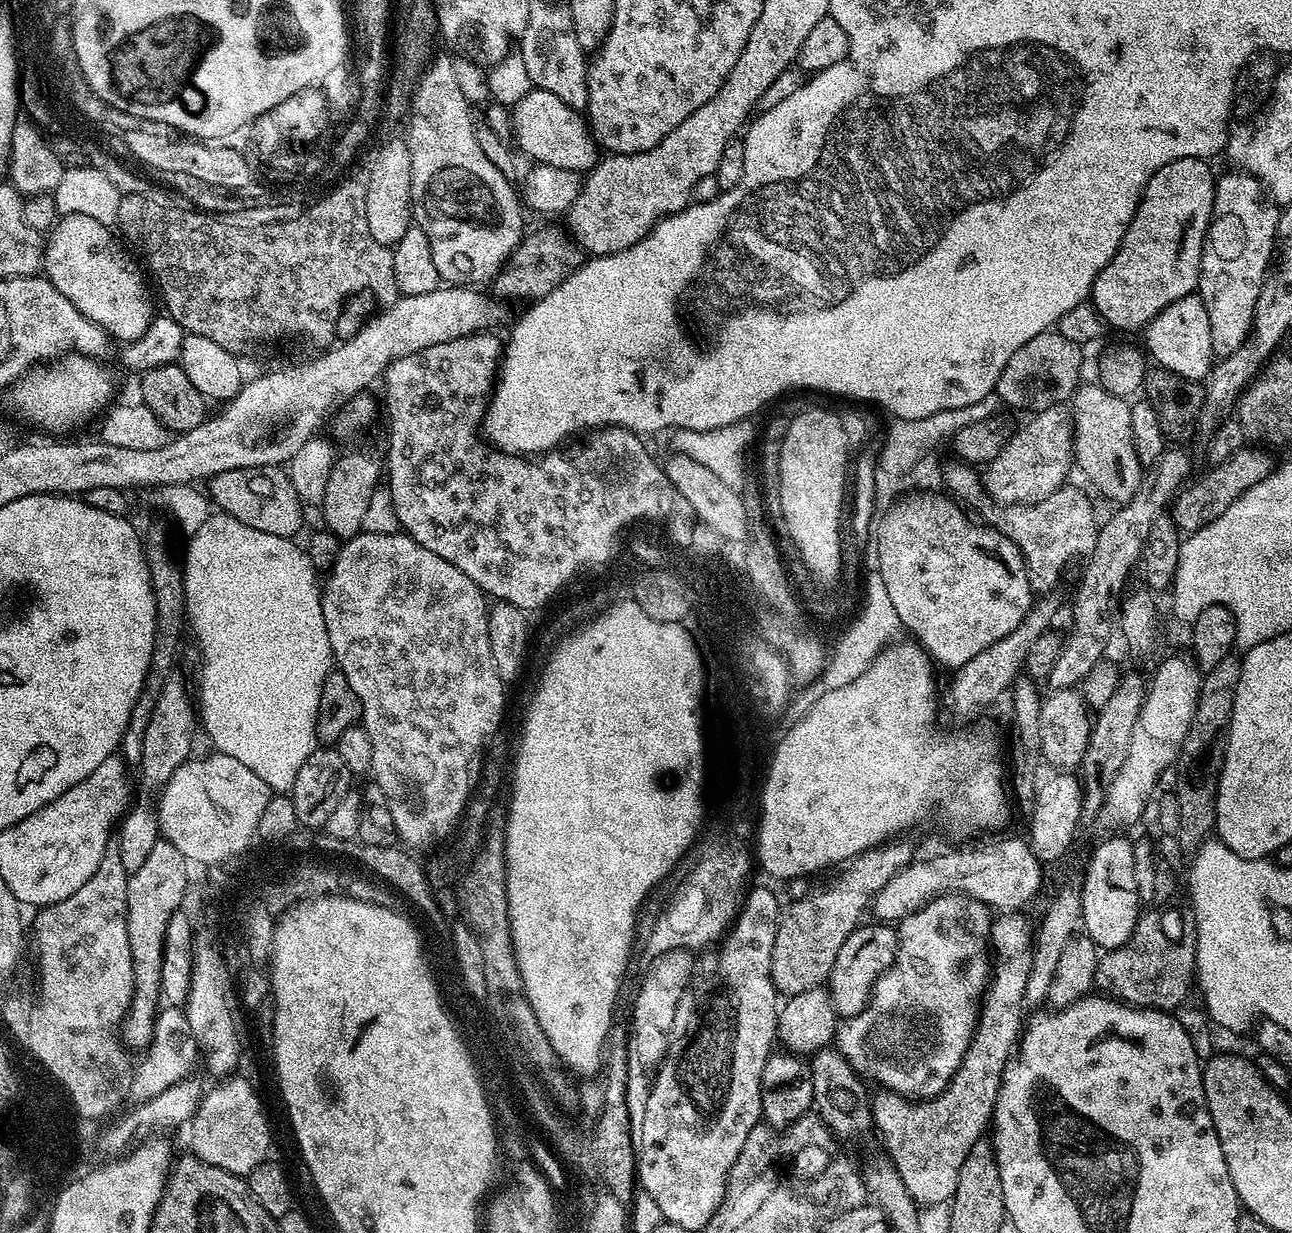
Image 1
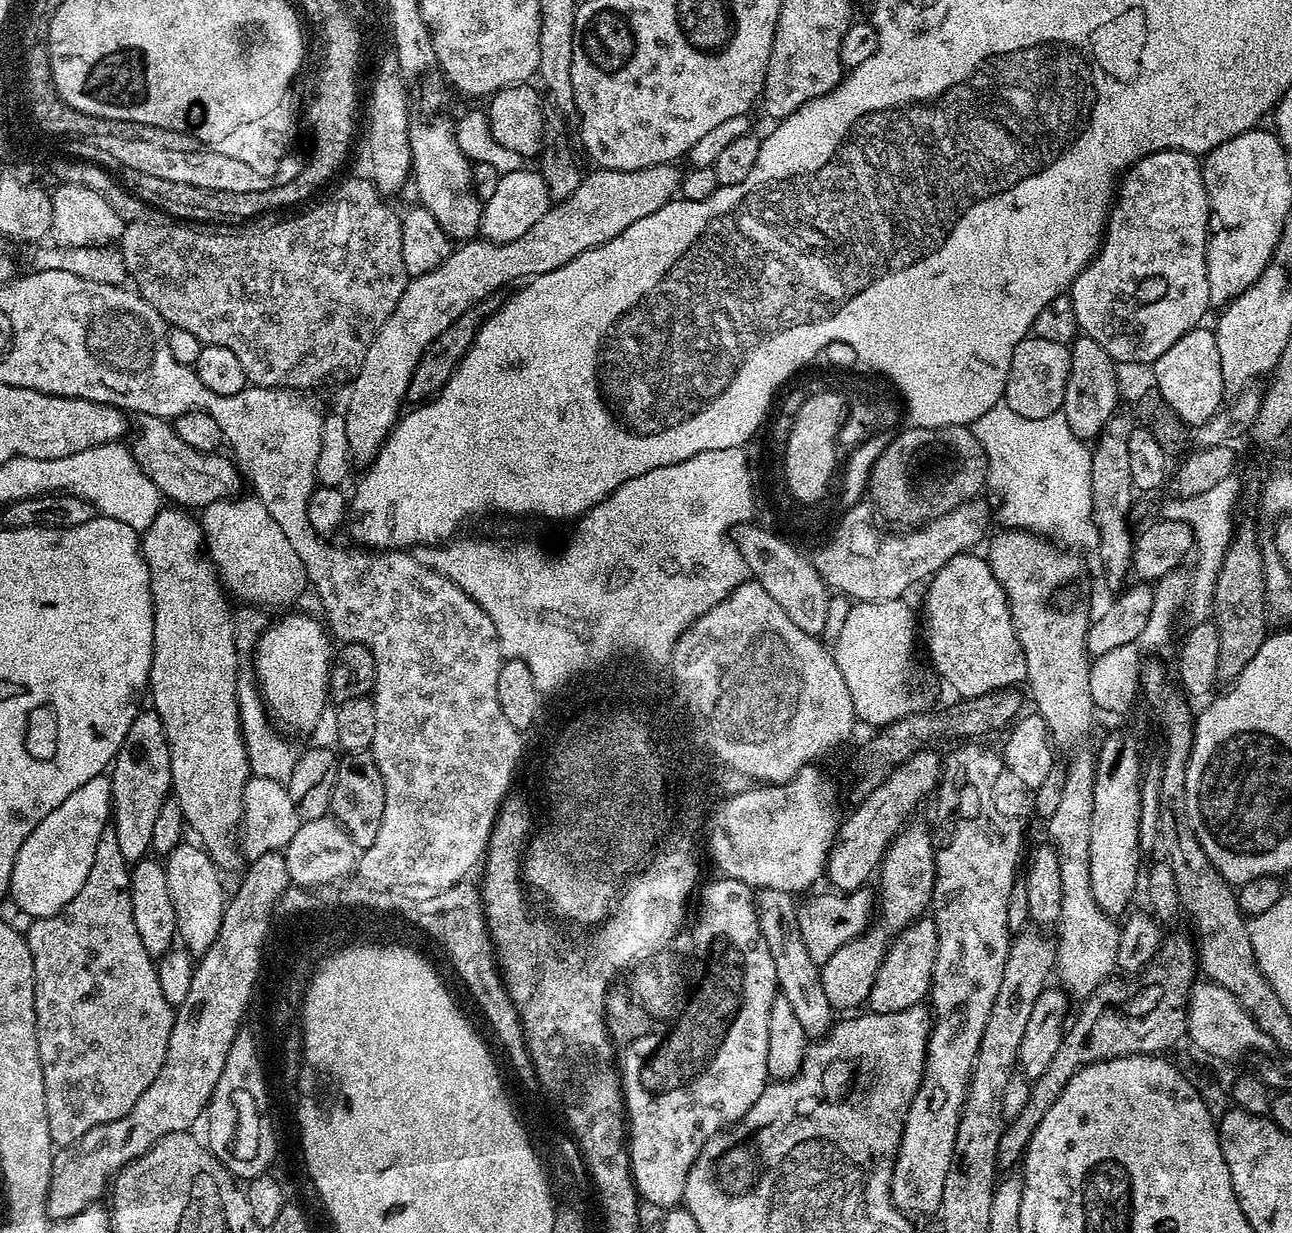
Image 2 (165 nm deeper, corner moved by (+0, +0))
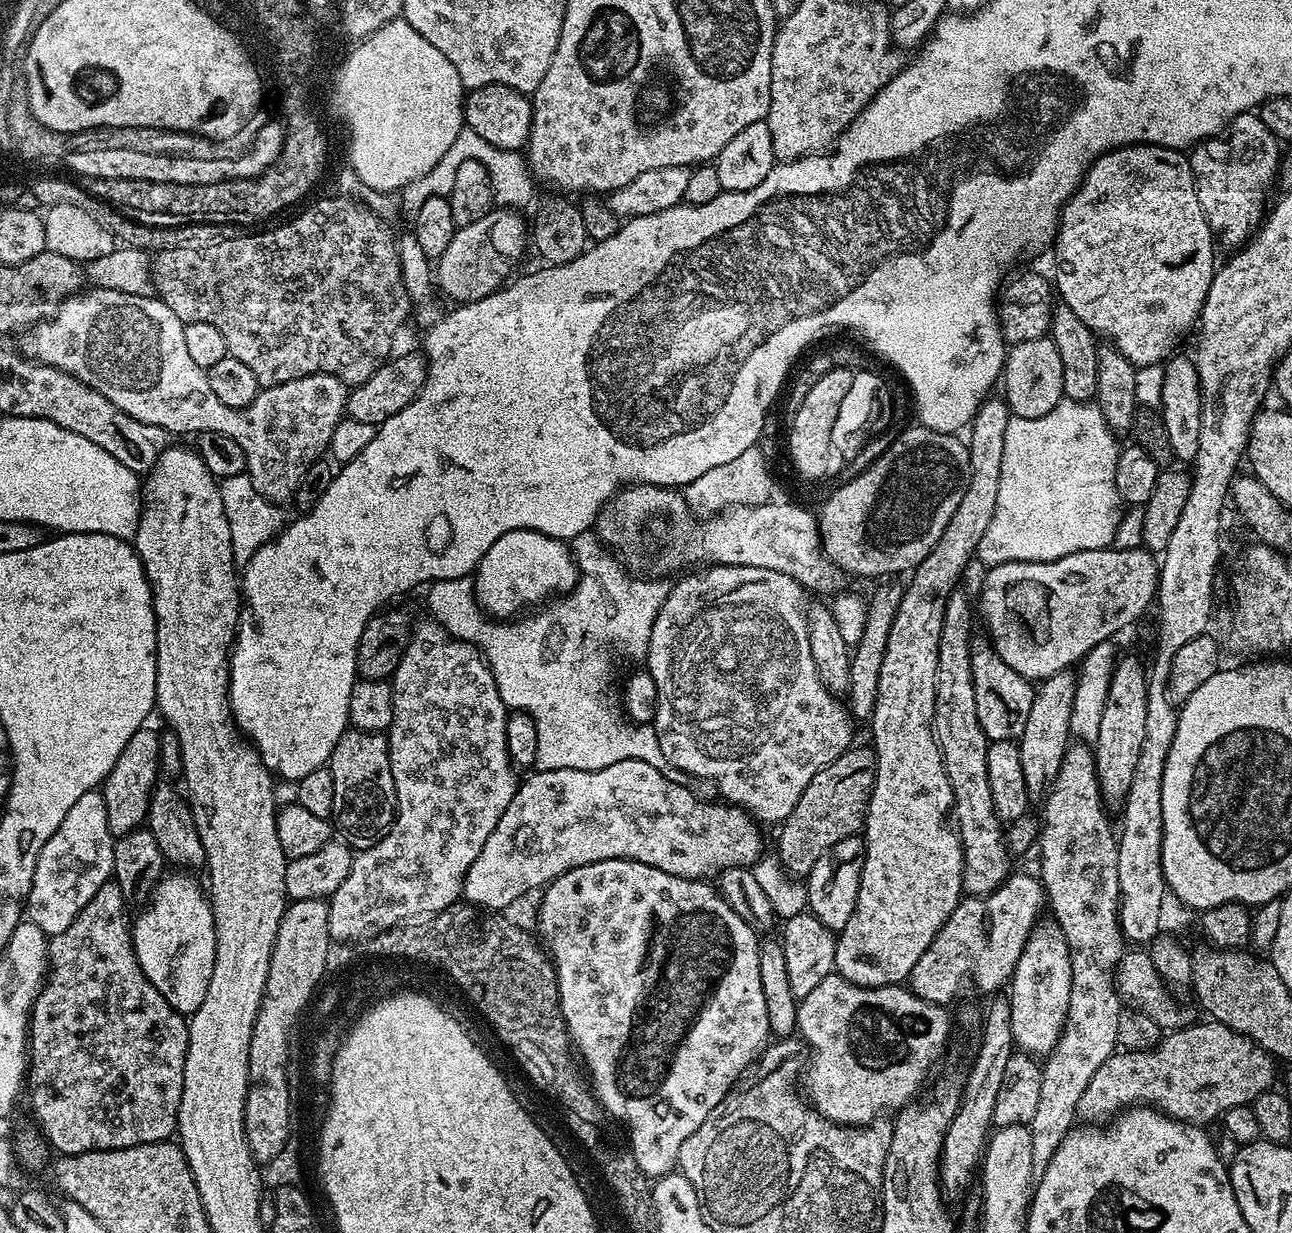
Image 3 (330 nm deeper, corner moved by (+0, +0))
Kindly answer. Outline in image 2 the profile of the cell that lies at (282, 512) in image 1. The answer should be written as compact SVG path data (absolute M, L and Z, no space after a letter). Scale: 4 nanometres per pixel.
M137 415L135 420L134 432L136 428L137 436L130 441L132 456L137 460L142 472L157 486L161 497L168 499L169 496L172 499L169 501L173 505L184 510L201 510L216 500L235 497L241 491L239 490L240 484L242 485L241 469L227 455L224 457L220 456L221 454L200 452L194 446L182 442L182 438L178 438L178 434L172 429L171 423L160 416Z

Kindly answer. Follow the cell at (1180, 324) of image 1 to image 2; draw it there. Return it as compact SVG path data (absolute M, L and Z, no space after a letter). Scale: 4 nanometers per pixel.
M1211 327L1192 328L1154 365L1156 371L1155 391L1170 402L1170 410L1182 418L1189 426L1205 424L1215 412L1220 411L1226 400L1224 383L1222 382L1222 358L1218 358L1218 342L1215 331Z

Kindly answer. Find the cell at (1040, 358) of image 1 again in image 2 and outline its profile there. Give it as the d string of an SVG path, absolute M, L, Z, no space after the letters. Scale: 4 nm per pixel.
M1028 335L1014 346L1014 358L1010 358L1010 374L1006 378L1003 403L1023 418L1047 418L1061 411L1066 394L1066 378L1070 374L1070 348L1067 344L1049 342L1047 338Z

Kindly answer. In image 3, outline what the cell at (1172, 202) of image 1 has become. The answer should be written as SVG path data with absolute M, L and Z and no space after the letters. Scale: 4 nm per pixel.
M1125 144L1122 148L1113 148L1110 152L1103 152L1084 175L1084 181L1076 188L1074 195L1064 204L1064 209L1060 211L1060 226L1056 230L1054 237L1054 249L1056 248L1056 276L1054 275L1054 288L1059 299L1086 326L1091 332L1095 332L1097 337L1103 338L1117 348L1131 364L1137 369L1148 367L1151 364L1163 365L1165 361L1173 355L1176 343L1180 340L1180 335L1188 327L1195 325L1200 318L1200 311L1204 308L1206 294L1210 290L1210 282L1216 276L1218 259L1216 252L1212 249L1214 237L1206 214L1198 202L1196 193L1196 179L1192 173L1191 159L1183 151L1174 148L1163 148L1157 144Z

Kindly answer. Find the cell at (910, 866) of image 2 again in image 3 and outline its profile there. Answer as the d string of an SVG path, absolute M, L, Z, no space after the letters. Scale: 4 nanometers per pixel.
M989 398L976 411L976 417L973 418L966 432L966 443L970 454L970 474L972 475L968 483L968 489L966 494L962 494L962 502L958 502L958 510L954 510L954 518L950 518L946 530L942 534L942 538L938 538L934 550L930 550L928 557L911 573L910 579L912 581L907 581L904 597L898 606L898 614L894 614L894 626L890 628L890 638L886 640L886 654L882 658L882 674L878 674L878 698L874 702L874 710L870 721L870 727L872 727L872 741L870 741L870 744L874 749L876 766L872 787L868 793L868 812L864 816L864 827L862 829L864 865L860 875L858 902L854 906L854 914L850 914L850 922L846 922L844 929L836 936L835 971L842 978L846 978L858 986L877 988L878 986L890 986L891 984L903 985L914 970L918 958L922 958L922 954L926 954L926 946L930 946L930 942L938 934L938 930L942 930L942 926L950 918L950 914L954 914L954 910L962 899L964 851L960 845L957 829L955 827L948 828L947 820L950 820L950 813L953 811L952 787L950 786L950 778L944 769L944 759L940 753L940 745L936 742L936 733L932 727L934 698L936 697L934 694L934 674L938 670L938 638L942 634L942 618L946 610L948 595L957 591L959 584L956 583L959 582L964 567L970 562L973 563L978 542L982 538L982 534L986 534L986 530L990 526L990 518L994 518L994 510L998 506L998 478L1002 474L1003 442L1009 417L1008 403L1003 398L997 398L997 400Z

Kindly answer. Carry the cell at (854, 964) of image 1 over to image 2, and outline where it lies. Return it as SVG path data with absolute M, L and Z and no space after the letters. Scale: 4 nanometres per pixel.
M921 918L905 928L893 939L888 953L884 955L880 972L876 975L876 981L866 1001L867 1007L873 1012L890 1014L921 1003L932 990L934 958L937 954L938 930L935 920Z

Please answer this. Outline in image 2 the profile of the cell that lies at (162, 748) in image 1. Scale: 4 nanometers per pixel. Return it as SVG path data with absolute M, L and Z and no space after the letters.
M142 710L134 718L130 730L110 768L112 781L112 814L110 822L118 834L122 858L130 862L143 860L149 855L154 838L154 822L158 810L170 798L172 771L170 746L162 726L162 718L155 710Z

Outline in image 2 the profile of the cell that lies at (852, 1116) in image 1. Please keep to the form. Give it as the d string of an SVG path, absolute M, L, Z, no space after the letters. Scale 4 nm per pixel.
M761 888L756 898L756 912L762 938L766 938L770 958L774 958L779 995L789 999L798 1022L802 1022L802 1030L806 1030L809 1038L823 1038L832 1030L834 1009L826 998L826 990L822 990L821 965L816 964L814 958L810 958L806 942L802 942L802 930L798 930L796 913L798 904L792 900L795 899L791 892Z

